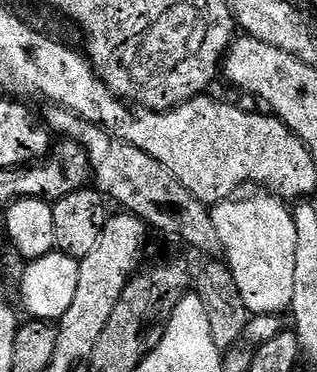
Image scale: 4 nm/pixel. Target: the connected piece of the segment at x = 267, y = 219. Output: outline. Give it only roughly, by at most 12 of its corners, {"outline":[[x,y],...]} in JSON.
{"outline":[[266,191],[210,209],[247,310],[296,291],[291,206]]}

